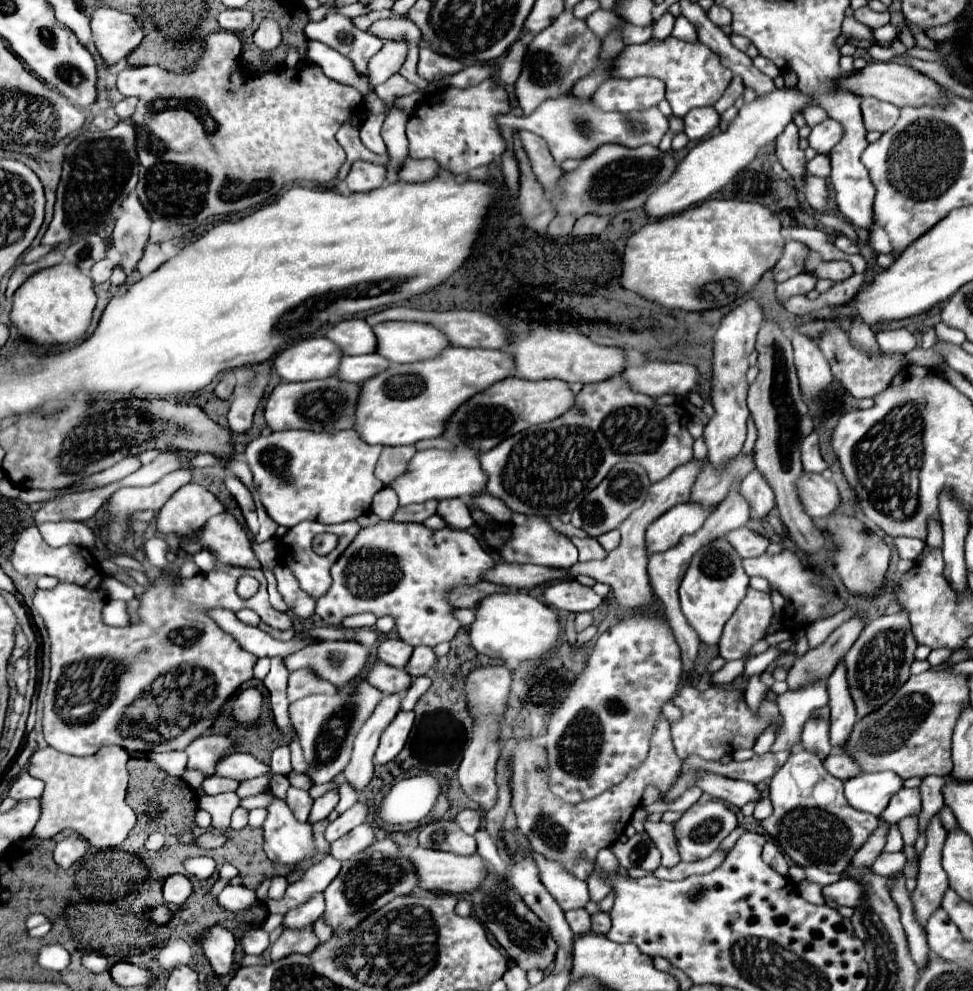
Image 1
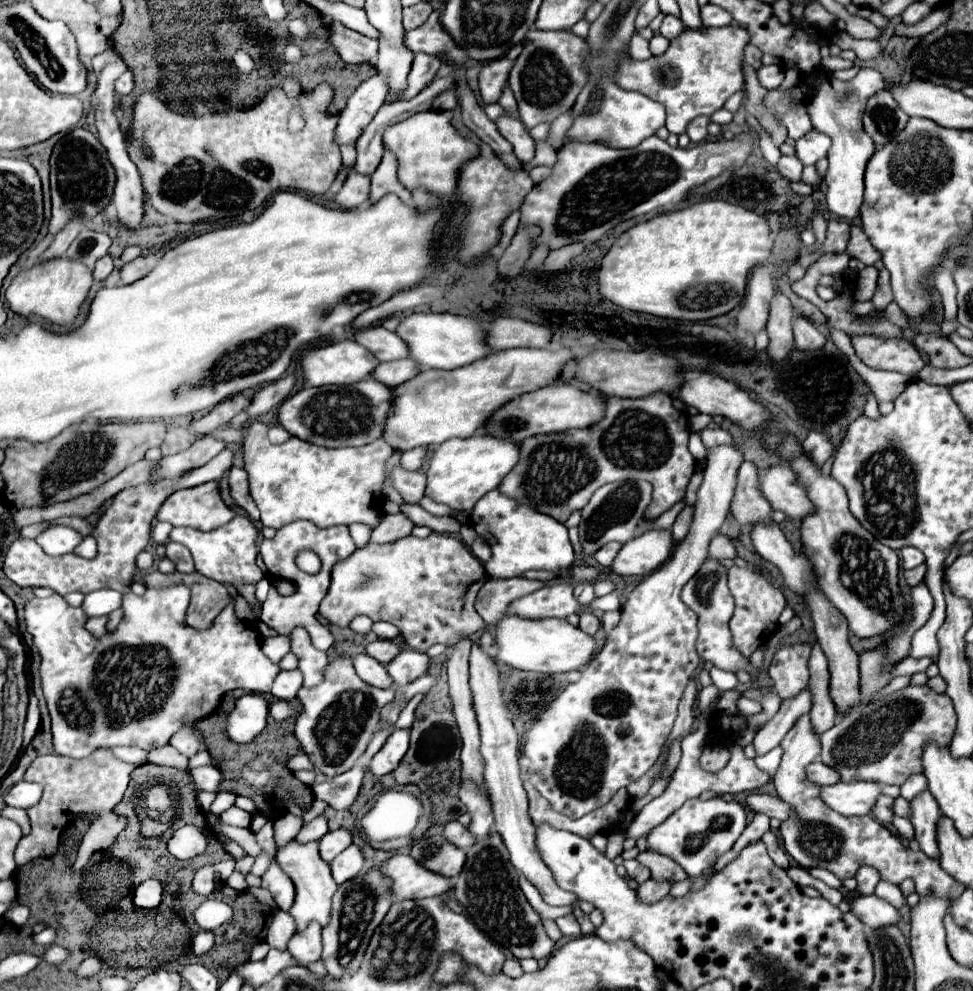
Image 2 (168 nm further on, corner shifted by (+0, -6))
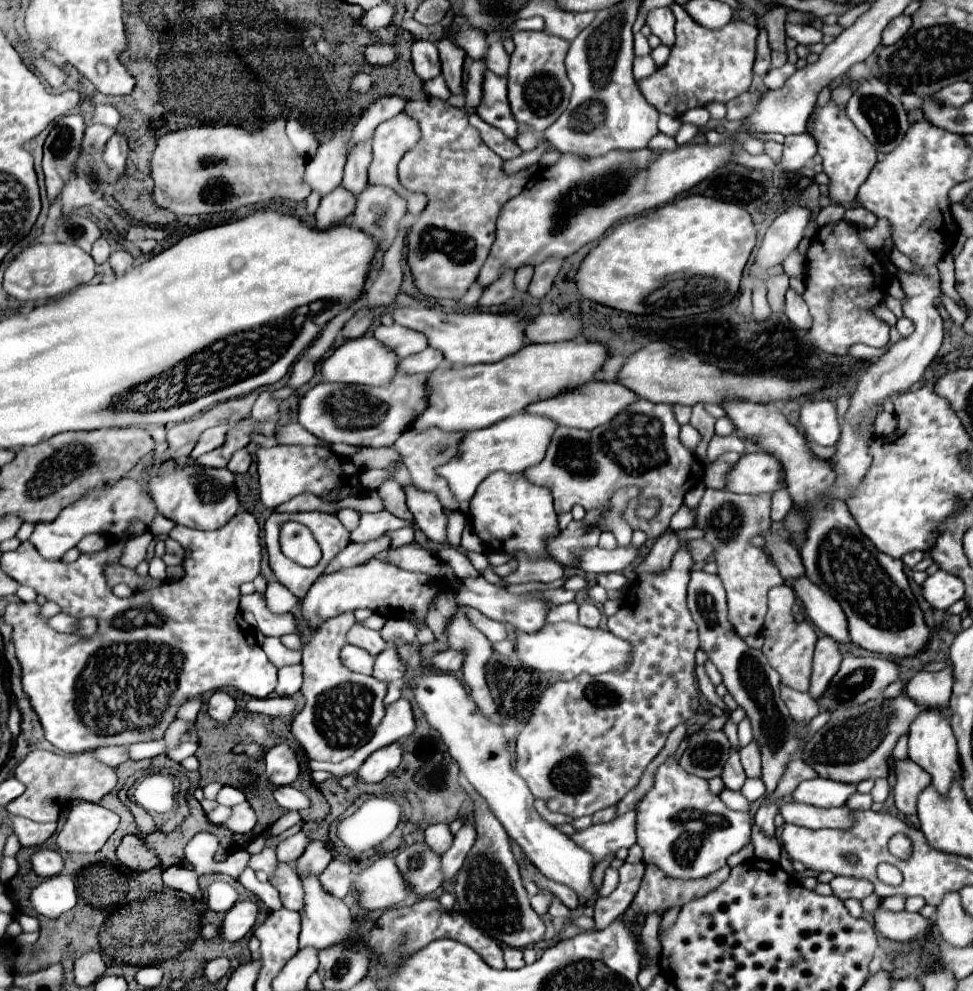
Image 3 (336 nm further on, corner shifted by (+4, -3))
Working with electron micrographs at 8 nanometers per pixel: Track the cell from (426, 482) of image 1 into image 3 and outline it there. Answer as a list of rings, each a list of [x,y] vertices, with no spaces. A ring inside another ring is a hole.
[[[519,413],[513,417],[507,417],[491,427],[469,431],[461,437],[457,455],[439,465],[439,475],[447,479],[451,493],[459,501],[459,509],[469,515],[469,501],[477,489],[477,485],[493,471],[505,471],[505,473],[523,473],[527,467],[537,465],[545,457],[545,449],[549,445],[549,439],[555,431],[557,423],[529,413]]]

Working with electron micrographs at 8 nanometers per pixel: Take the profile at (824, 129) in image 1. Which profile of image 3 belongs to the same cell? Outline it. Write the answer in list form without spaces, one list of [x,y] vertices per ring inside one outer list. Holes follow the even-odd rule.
[[[789,135],[783,143],[783,159],[781,167],[787,171],[797,171],[805,165],[811,165],[813,157],[817,155],[817,141],[809,135]]]

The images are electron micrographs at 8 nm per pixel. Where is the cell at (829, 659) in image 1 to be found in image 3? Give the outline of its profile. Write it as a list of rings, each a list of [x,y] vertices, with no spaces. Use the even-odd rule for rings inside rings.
[[[751,741],[749,745],[745,745],[741,751],[741,763],[745,767],[747,777],[757,777],[761,775],[761,755],[759,755],[759,743]]]

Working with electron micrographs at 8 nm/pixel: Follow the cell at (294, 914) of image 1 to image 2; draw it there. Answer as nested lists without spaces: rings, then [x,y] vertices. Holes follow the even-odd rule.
[[[311,924],[307,932],[297,932],[289,940],[289,952],[299,966],[309,966],[315,960],[321,960],[321,928]]]

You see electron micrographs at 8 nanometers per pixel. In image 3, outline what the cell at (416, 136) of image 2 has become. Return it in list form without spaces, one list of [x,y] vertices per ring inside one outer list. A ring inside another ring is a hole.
[[[401,111],[399,115],[395,115],[391,121],[385,121],[383,125],[379,125],[379,129],[375,129],[373,135],[373,161],[369,165],[369,183],[381,183],[387,185],[391,189],[395,189],[403,199],[407,199],[407,213],[409,215],[417,215],[427,207],[427,197],[423,199],[423,193],[411,193],[409,189],[403,189],[399,175],[397,175],[397,163],[401,161],[401,157],[415,149],[415,145],[419,145],[419,123],[413,121],[413,117],[407,117],[405,111]]]

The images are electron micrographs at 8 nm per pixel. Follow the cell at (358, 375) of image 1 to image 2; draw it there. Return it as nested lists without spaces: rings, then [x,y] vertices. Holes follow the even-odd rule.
[[[411,358],[407,360],[395,360],[395,362],[381,362],[379,370],[373,372],[373,378],[387,384],[387,386],[399,386],[407,380],[411,380],[413,376],[419,374],[419,364]]]

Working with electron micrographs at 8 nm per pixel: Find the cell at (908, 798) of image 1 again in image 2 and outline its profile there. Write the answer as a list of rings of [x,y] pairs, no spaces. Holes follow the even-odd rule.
[[[879,796],[873,810],[871,810],[871,816],[875,820],[879,820],[881,824],[891,824],[891,816],[893,816],[893,798],[891,796]]]

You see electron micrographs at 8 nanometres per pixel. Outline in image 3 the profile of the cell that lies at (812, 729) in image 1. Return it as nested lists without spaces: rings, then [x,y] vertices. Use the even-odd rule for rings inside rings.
[[[821,637],[815,645],[815,655],[813,655],[813,673],[811,673],[811,685],[809,693],[815,697],[815,701],[827,691],[827,685],[831,677],[839,671],[843,655],[839,651],[839,645],[831,637]]]

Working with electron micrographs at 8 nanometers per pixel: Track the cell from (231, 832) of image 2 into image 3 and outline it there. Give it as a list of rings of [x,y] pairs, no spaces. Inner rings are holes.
[[[279,863],[273,877],[269,877],[269,883],[279,891],[285,909],[299,911],[303,907],[303,887],[297,871],[291,865]]]

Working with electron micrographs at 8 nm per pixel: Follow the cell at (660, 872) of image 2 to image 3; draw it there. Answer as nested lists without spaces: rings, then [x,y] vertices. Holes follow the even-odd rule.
[[[645,863],[645,875],[641,881],[641,887],[631,903],[631,909],[627,913],[643,911],[645,915],[651,911],[667,911],[673,905],[685,905],[691,899],[703,897],[705,893],[719,887],[729,877],[729,867],[711,873],[707,879],[695,879],[695,881],[681,881],[675,877],[667,877],[661,869],[655,869],[655,865]]]

